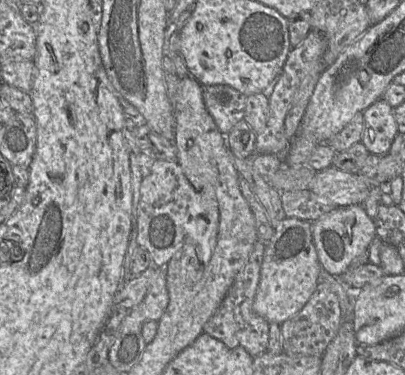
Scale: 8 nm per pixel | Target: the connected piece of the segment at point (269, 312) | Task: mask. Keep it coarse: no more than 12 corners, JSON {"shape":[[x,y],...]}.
{"shape":[[285,217],[266,244],[253,311],[296,315],[320,282],[312,222]]}

